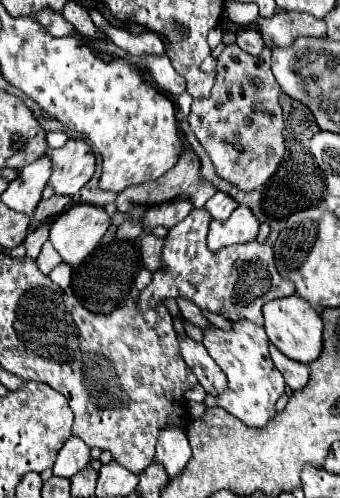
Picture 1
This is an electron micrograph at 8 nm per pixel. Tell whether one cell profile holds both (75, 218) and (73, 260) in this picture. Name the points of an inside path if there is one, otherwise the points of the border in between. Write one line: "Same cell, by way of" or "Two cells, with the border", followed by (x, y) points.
Same cell, by way of (73, 239)

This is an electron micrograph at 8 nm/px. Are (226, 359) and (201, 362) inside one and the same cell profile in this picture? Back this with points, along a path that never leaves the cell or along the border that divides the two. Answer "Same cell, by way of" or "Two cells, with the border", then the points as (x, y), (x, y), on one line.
Two cells, with the border (203, 343), (208, 354), (210, 354), (214, 362), (220, 366), (222, 372), (226, 375), (228, 387)

